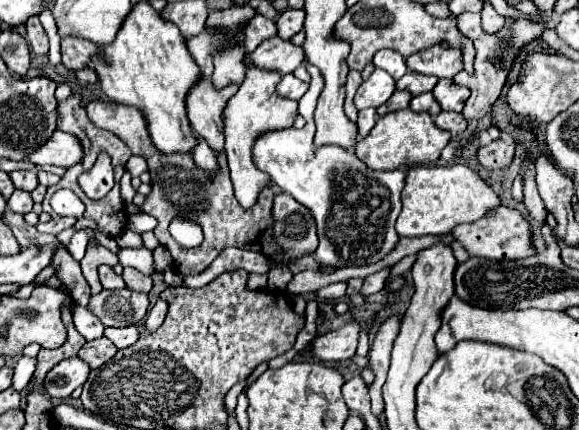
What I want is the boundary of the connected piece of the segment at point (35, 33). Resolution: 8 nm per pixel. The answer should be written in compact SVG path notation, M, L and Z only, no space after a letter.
M30 17L26 21L26 39L30 43L30 49L36 53L36 55L48 55L48 35L44 31L44 27L40 25L38 17Z

